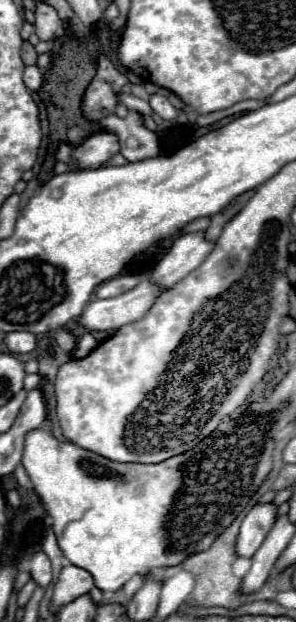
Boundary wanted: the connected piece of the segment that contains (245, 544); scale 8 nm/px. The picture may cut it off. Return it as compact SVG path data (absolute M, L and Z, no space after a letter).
M273 502L253 506L241 522L237 538L237 556L253 556L263 544L277 518L277 506Z

